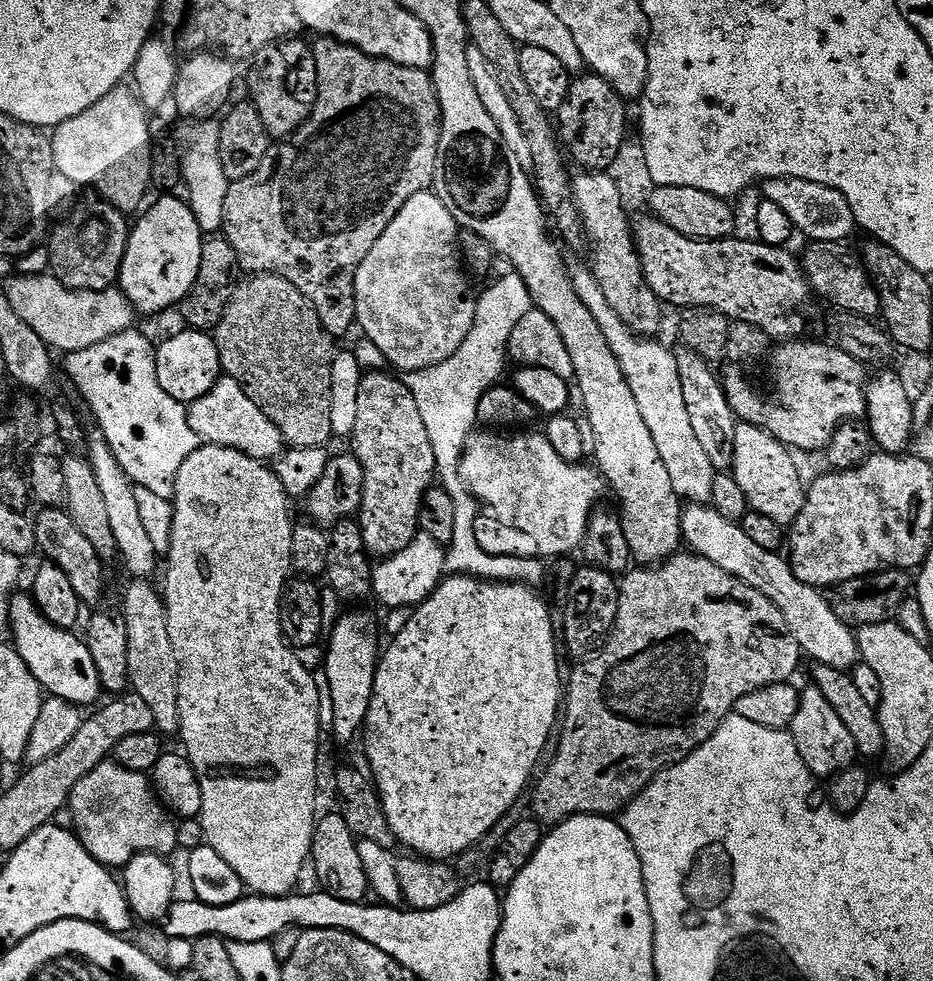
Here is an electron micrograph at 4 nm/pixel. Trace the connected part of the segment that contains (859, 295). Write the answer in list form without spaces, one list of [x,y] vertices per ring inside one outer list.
[[[811,241],[802,252],[804,274],[811,291],[835,304],[839,311],[856,313],[862,317],[877,317],[880,313],[880,295],[864,265],[863,257],[847,243]]]

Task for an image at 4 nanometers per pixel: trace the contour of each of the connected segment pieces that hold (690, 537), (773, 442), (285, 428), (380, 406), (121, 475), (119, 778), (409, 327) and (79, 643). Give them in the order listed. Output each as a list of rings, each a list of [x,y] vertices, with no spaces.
[[[688,504],[684,508],[682,534],[683,543],[695,555],[706,557],[714,562],[714,566],[722,566],[726,574],[746,582],[746,586],[754,586],[758,594],[766,594],[766,598],[782,610],[786,626],[790,626],[801,653],[807,659],[809,656],[816,664],[845,670],[856,667],[861,659],[857,633],[844,624],[838,614],[834,614],[828,605],[827,595],[821,589],[798,579],[791,563],[785,557],[783,560],[780,552],[762,550],[762,546],[756,545],[737,521],[727,520],[708,504]]]
[[[744,421],[737,423],[734,434],[734,458],[730,472],[744,492],[748,505],[753,511],[766,515],[766,518],[773,519],[783,528],[791,527],[791,524],[797,520],[807,500],[807,489],[800,482],[800,477],[791,461],[789,449],[769,432],[756,424]]]
[[[261,272],[259,274],[249,275],[248,280],[244,280],[235,285],[232,289],[232,297],[226,306],[226,314],[222,318],[222,322],[214,329],[214,339],[218,346],[218,358],[223,375],[234,378],[246,390],[246,394],[254,402],[254,406],[258,406],[262,410],[262,414],[266,414],[266,418],[270,418],[270,422],[274,422],[274,426],[278,426],[278,430],[282,434],[285,445],[292,448],[323,448],[329,441],[333,439],[332,427],[330,426],[330,398],[332,391],[330,390],[330,370],[334,366],[334,358],[338,354],[338,348],[335,348],[334,337],[330,335],[322,326],[322,318],[316,313],[316,308],[302,294],[302,290],[298,290],[291,279],[287,276],[281,276],[275,272]]]
[[[365,371],[361,375],[356,395],[356,421],[350,437],[351,451],[358,458],[364,475],[358,523],[369,553],[376,558],[393,556],[410,546],[420,532],[424,495],[438,476],[434,446],[430,446],[430,434],[426,434],[426,422],[422,422],[418,402],[403,379],[388,372]]]
[[[96,430],[88,436],[88,454],[86,459],[94,470],[94,478],[98,480],[98,487],[102,489],[102,499],[110,517],[110,530],[114,530],[115,551],[120,552],[124,564],[128,567],[129,577],[152,578],[156,572],[158,553],[146,534],[146,526],[142,526],[142,518],[138,515],[138,501],[134,499],[134,485],[132,479],[124,473],[118,458],[110,450],[104,440],[103,432]]]
[[[105,762],[90,770],[90,774],[74,786],[68,808],[72,812],[71,827],[82,846],[109,870],[123,868],[138,853],[170,856],[179,846],[177,823],[159,801],[149,777],[126,770],[118,763]]]
[[[429,190],[414,194],[414,198],[410,198],[410,202],[406,202],[406,206],[402,206],[402,210],[396,215],[394,222],[390,222],[390,226],[386,226],[386,234],[382,234],[382,238],[378,238],[378,242],[374,242],[374,250],[370,250],[370,254],[366,254],[362,266],[358,266],[356,271],[356,324],[368,335],[369,342],[393,364],[393,366],[391,365],[393,369],[401,368],[401,370],[396,369],[401,373],[417,372],[434,366],[438,362],[446,362],[446,358],[453,356],[458,350],[458,346],[462,346],[462,342],[466,342],[466,334],[470,334],[470,330],[474,326],[476,296],[474,291],[472,292],[472,284],[468,281],[467,275],[469,276],[469,273],[466,271],[466,264],[462,259],[462,232],[456,219],[450,214],[450,210],[446,210],[446,206],[442,206],[435,191]]]
[[[23,592],[12,597],[8,605],[8,619],[15,650],[45,693],[70,701],[80,708],[92,703],[95,705],[101,699],[99,696],[104,691],[94,658],[90,655],[87,643],[81,637],[79,640],[77,633],[51,624],[38,610],[31,595]]]

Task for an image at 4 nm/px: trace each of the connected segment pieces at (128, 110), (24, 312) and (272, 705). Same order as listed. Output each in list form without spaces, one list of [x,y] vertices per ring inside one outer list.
[[[121,86],[110,90],[110,94],[106,94],[106,98],[98,98],[98,102],[90,106],[90,110],[82,110],[78,118],[62,122],[51,133],[55,171],[66,174],[66,178],[70,178],[70,182],[74,182],[81,189],[91,190],[103,196],[120,212],[132,214],[132,211],[143,202],[144,195],[150,192],[152,183],[150,178],[152,139],[148,133],[149,119],[149,113],[131,87]]]
[[[55,275],[48,276],[16,276],[6,286],[6,293],[10,306],[14,306],[14,314],[48,344],[49,349],[61,354],[90,350],[90,346],[98,346],[98,342],[106,342],[114,334],[122,334],[133,327],[132,316],[134,309],[131,302],[126,299],[119,287],[113,286],[106,290],[82,290],[77,292],[74,288],[67,288]]]
[[[204,444],[196,448],[194,454],[190,454],[190,458],[186,458],[186,462],[182,462],[182,470],[178,470],[178,478],[174,486],[174,494],[172,495],[172,533],[170,534],[170,546],[166,553],[168,559],[168,573],[164,576],[164,588],[162,587],[162,595],[164,597],[164,609],[166,610],[166,618],[168,619],[168,629],[170,630],[170,646],[174,646],[174,658],[176,665],[180,671],[178,678],[178,714],[180,715],[180,730],[178,733],[179,739],[184,739],[183,751],[186,757],[196,771],[197,781],[200,784],[201,790],[201,812],[198,817],[202,830],[204,831],[204,839],[207,847],[218,850],[218,854],[222,854],[222,858],[226,858],[226,863],[234,866],[234,870],[238,874],[238,878],[242,878],[245,889],[249,893],[258,896],[287,896],[293,891],[292,888],[300,880],[300,871],[303,870],[304,864],[309,863],[312,854],[312,839],[314,838],[314,830],[318,819],[318,811],[316,812],[316,759],[319,758],[320,752],[316,749],[316,743],[320,740],[320,698],[322,702],[322,688],[319,684],[316,685],[314,677],[308,673],[306,665],[300,661],[301,653],[297,649],[291,647],[287,640],[284,639],[284,631],[282,630],[282,622],[280,621],[280,599],[284,593],[284,585],[288,583],[293,575],[292,571],[292,555],[290,554],[290,538],[292,537],[292,526],[294,517],[288,509],[288,500],[290,501],[290,492],[284,484],[271,472],[269,465],[262,460],[255,460],[246,454],[242,454],[233,448],[223,448],[222,446],[214,446],[213,444]]]

